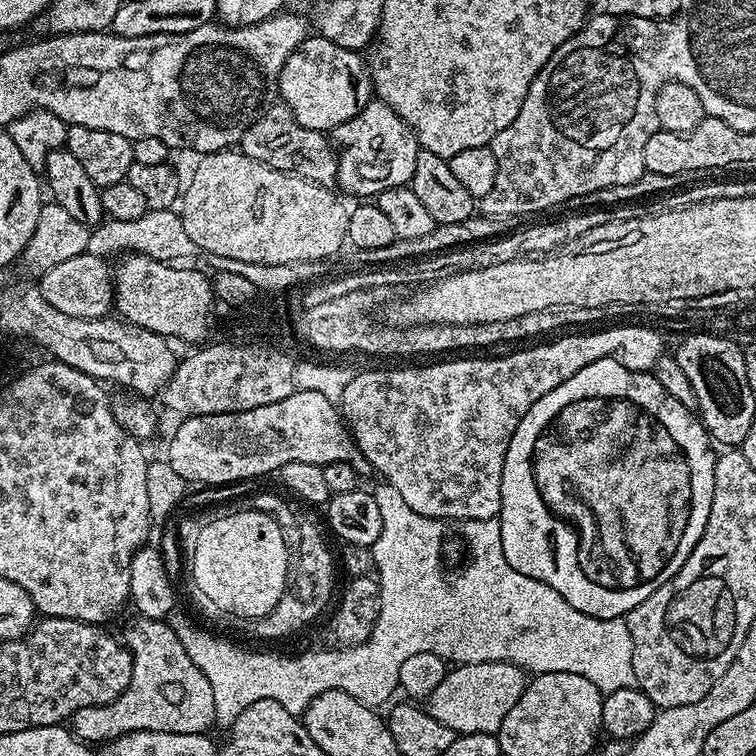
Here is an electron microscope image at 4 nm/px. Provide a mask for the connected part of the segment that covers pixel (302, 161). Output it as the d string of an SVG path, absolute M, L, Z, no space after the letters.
M282 102L272 104L248 127L246 134L242 134L238 148L274 170L294 172L324 188L337 187L338 152L331 139L325 133L302 126L302 122L298 122L298 118L294 118L294 114Z

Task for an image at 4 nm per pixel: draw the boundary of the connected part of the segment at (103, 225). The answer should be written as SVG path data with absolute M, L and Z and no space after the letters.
M172 208L150 210L142 214L142 218L134 218L130 222L105 219L91 229L87 249L90 254L105 258L112 258L115 252L120 252L119 254L149 256L152 260L165 262L183 261L180 260L183 256L196 251L196 243L186 234L184 224L180 221L179 211Z

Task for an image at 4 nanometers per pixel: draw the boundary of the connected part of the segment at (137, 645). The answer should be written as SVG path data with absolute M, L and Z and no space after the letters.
M136 618L128 628L128 633L122 636L128 653L132 656L132 677L126 690L119 698L110 704L101 704L99 708L83 708L70 717L70 731L77 740L92 746L96 736L108 732L112 724L116 724L116 732L198 732L209 731L208 727L216 720L214 710L214 690L210 690L210 682L206 682L206 674L190 662L190 654L182 646L178 634L174 634L171 623L167 619L146 620Z

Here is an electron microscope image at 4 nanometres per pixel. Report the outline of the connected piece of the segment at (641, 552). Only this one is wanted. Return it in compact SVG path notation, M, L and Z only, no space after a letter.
M611 356L602 358L598 362L590 362L590 366L582 366L582 370L578 370L578 374L566 378L566 382L562 382L562 386L554 386L554 390L550 390L550 394L538 398L538 402L534 402L534 406L530 406L530 410L524 415L522 422L518 422L518 430L514 430L514 438L510 438L510 446L506 450L506 462L502 466L502 502L498 517L498 525L500 524L498 538L502 542L502 554L506 558L506 562L514 570L518 570L518 574L526 574L526 578L534 578L538 582L550 586L550 590L558 590L558 594L562 594L562 598L566 598L566 602L570 602L570 606L574 606L574 610L578 610L582 614L603 620L619 620L627 617L628 612L634 610L634 606L646 602L646 598L650 598L650 594L654 594L654 590L658 590L658 586L662 586L667 580L674 578L674 574L678 574L678 570L694 550L698 538L702 538L702 530L706 530L706 518L710 518L710 502L714 498L714 466L717 453L712 452L712 448L714 449L713 441L705 430L699 415L693 409L682 406L682 402L678 402L678 398L670 398L670 394L666 394L666 390L662 390L662 382L658 382L658 378L652 372L635 372L622 366L622 362L612 359Z

